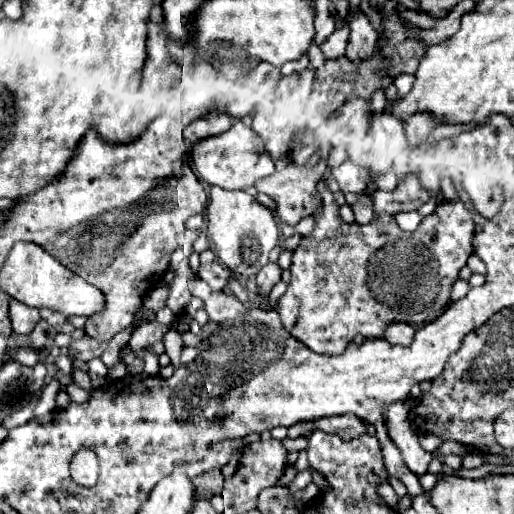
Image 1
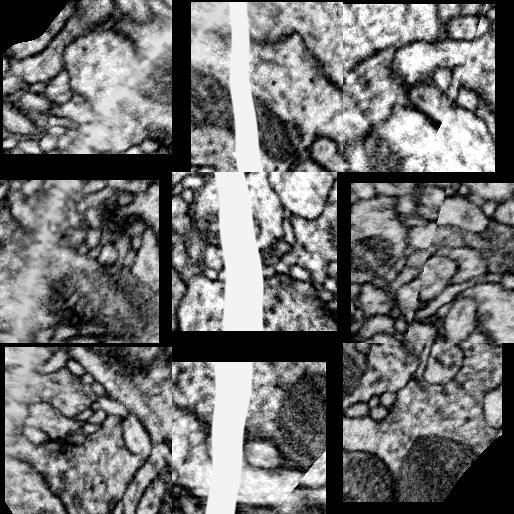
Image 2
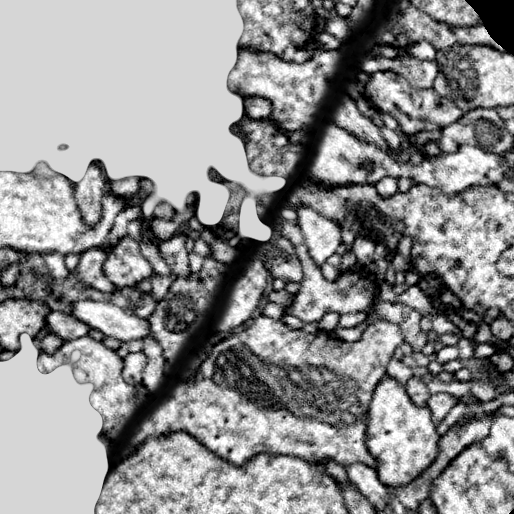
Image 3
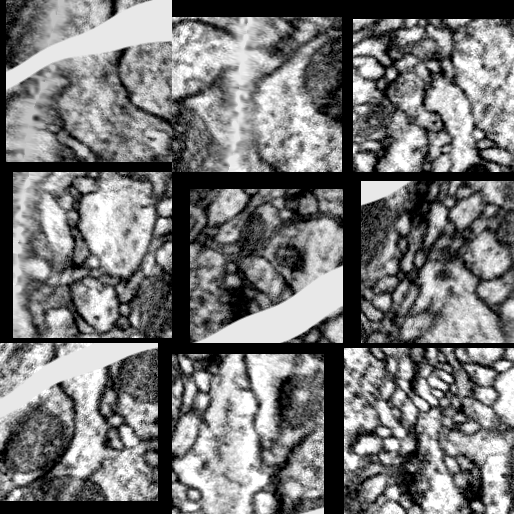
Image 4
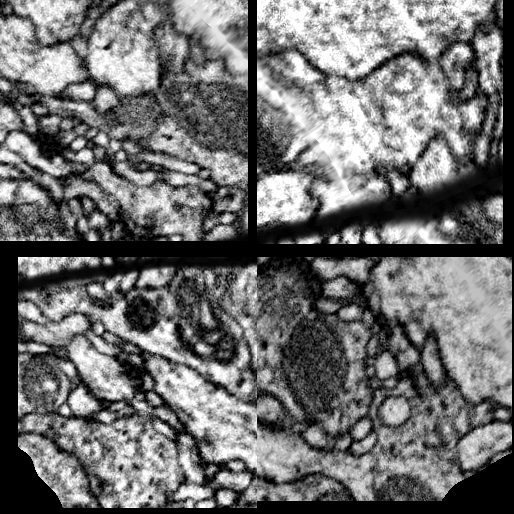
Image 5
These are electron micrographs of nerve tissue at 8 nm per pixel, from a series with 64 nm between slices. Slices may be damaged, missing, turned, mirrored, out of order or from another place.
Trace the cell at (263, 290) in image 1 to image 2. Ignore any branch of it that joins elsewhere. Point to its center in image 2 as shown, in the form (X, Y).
(215, 258)

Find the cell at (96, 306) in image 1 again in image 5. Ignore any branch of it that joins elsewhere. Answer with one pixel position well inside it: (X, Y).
(123, 56)

